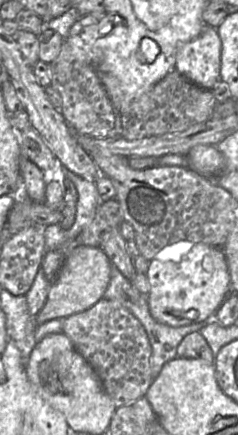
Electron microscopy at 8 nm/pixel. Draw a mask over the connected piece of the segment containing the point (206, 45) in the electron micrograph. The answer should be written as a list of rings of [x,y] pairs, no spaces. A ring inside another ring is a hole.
[[[205,26],[201,34],[181,45],[175,69],[201,88],[211,90],[220,79],[221,40],[217,29]]]

